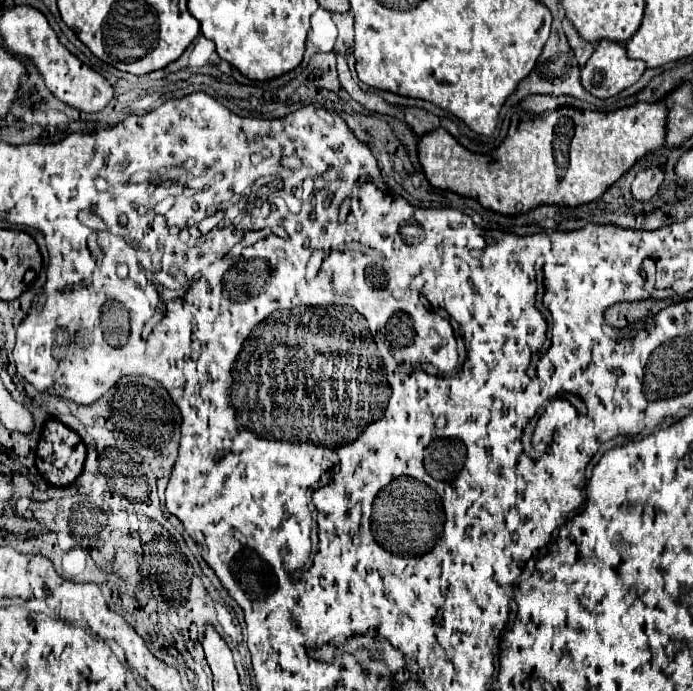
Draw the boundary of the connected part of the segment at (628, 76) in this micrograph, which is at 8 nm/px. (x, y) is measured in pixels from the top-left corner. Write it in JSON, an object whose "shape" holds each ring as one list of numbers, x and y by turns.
{"shape":[[602,40,582,68,582,86,596,98,612,98,636,84,644,70,646,64,628,58,622,44]]}

